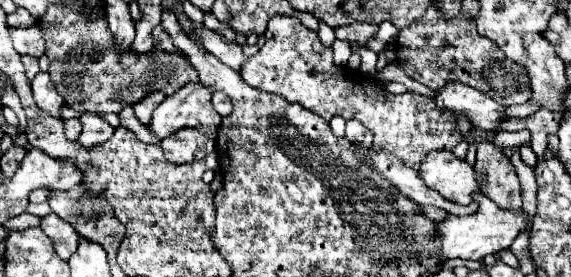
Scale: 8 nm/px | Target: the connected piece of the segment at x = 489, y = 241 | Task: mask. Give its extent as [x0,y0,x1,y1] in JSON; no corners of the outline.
[437,194,527,260]

